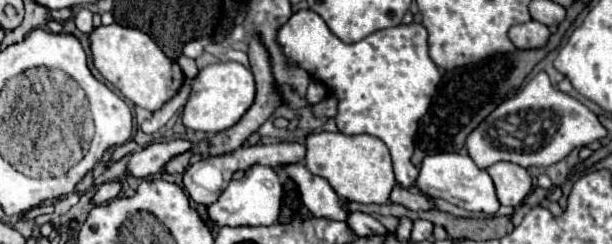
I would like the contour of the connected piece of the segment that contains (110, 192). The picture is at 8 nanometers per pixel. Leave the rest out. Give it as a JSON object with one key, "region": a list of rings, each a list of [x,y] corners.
{"region":[[[115,180],[115,182],[105,182],[105,184],[101,184],[101,186],[97,188],[97,192],[95,192],[95,196],[93,196],[93,202],[95,202],[95,204],[99,204],[99,202],[109,202],[109,200],[113,200],[113,198],[119,196],[121,188],[123,188],[123,184],[121,184],[119,180]]]}

